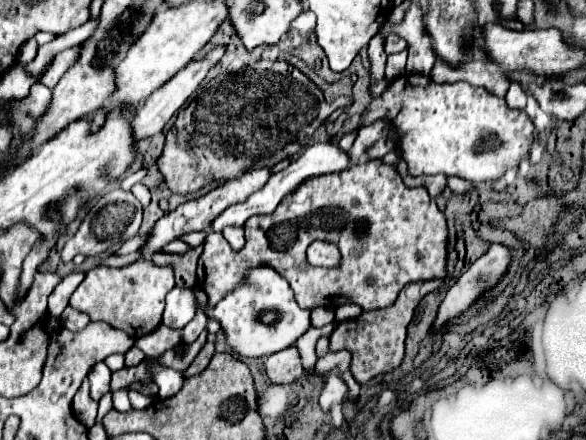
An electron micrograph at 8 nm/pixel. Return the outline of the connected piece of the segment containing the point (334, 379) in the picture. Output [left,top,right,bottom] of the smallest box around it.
[320,372,348,412]

